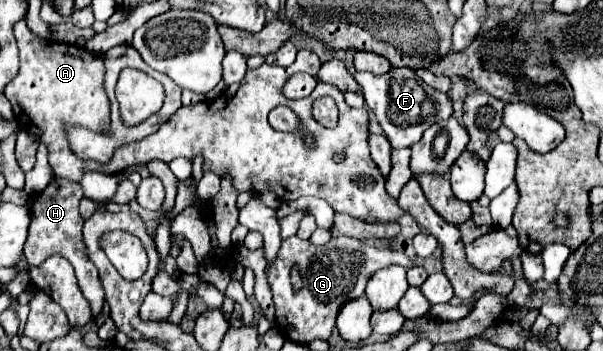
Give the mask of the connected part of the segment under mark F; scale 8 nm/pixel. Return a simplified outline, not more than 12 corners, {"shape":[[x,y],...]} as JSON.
{"shape":[[408,67],[356,73],[394,147],[412,147],[454,113]]}

